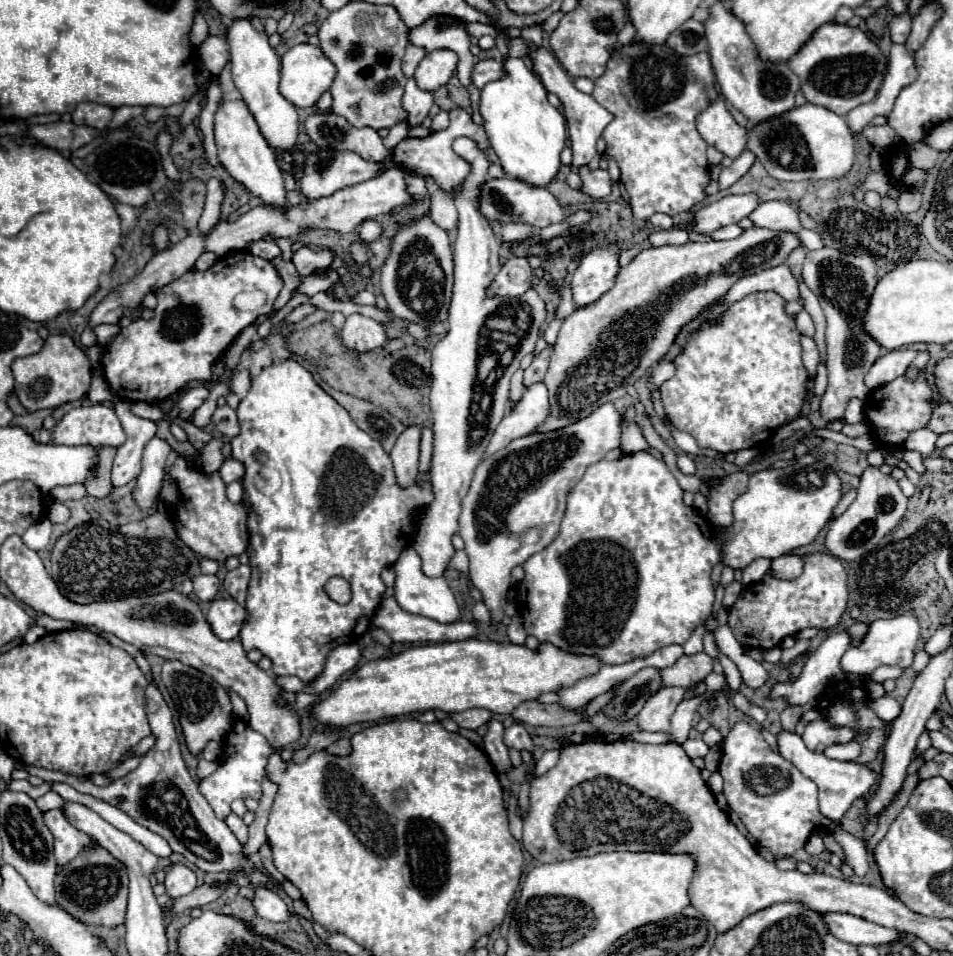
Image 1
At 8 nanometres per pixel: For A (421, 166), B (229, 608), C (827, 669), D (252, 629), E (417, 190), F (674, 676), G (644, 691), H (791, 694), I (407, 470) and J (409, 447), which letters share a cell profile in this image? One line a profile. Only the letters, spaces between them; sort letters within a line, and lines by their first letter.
A
B
C H
D
E
F
G
I J

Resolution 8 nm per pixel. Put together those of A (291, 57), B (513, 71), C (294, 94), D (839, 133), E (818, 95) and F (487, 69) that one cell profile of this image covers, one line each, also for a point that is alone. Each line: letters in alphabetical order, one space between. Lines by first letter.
A C
B
D
E
F

